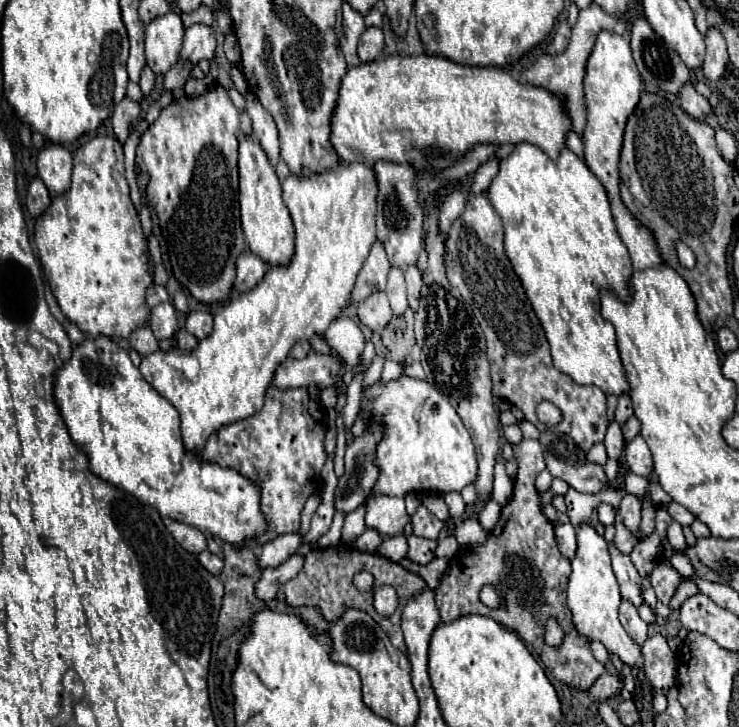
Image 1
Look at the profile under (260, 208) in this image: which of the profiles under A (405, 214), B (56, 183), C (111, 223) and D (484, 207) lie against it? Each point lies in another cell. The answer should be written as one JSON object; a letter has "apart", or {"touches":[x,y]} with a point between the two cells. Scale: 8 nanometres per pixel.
{"A":"apart","B":"apart","C":"apart","D":"apart"}

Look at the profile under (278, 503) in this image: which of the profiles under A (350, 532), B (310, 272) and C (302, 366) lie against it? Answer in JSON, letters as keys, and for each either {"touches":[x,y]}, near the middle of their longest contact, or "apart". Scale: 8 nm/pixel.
{"A":"apart","B":{"touches":[237,420]},"C":{"touches":[296,388]}}

